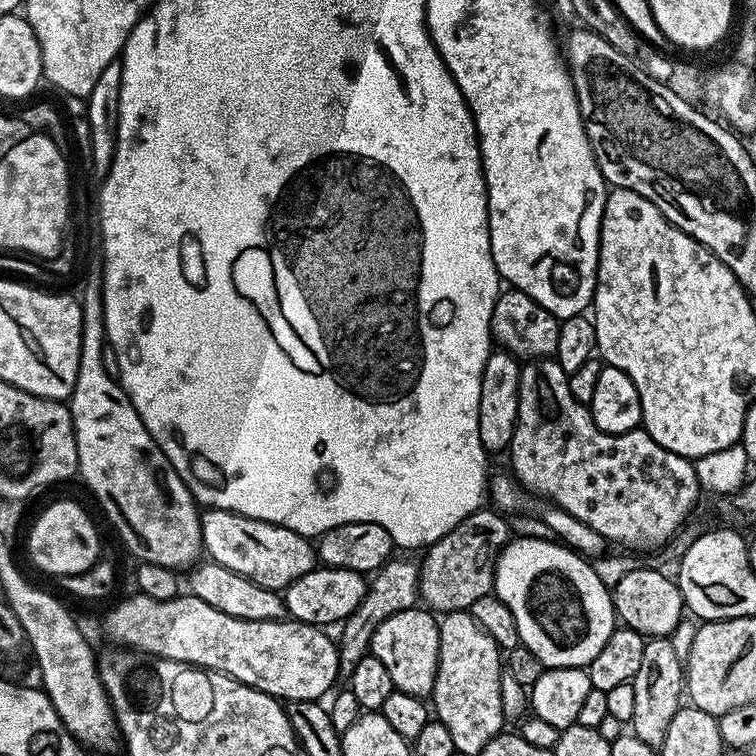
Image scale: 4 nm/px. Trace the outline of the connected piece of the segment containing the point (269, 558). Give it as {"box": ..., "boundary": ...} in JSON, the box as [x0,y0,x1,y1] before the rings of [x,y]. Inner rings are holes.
{"box":[200,508,318,590],"boundary":[[[204,508],[200,512],[200,533],[203,551],[212,555],[211,563],[226,566],[226,570],[234,570],[234,574],[242,574],[263,588],[283,590],[318,564],[309,537],[299,536],[281,524],[262,522],[221,508]]]}

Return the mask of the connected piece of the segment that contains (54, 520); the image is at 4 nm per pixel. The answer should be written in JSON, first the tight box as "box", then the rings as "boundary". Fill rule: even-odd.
{"box":[28,500,100,578],"boundary":[[[60,500],[52,504],[32,524],[28,532],[28,552],[32,560],[53,578],[82,574],[95,564],[100,552],[100,536],[92,520],[72,500]],[[100,552],[100,553],[99,553]]]}

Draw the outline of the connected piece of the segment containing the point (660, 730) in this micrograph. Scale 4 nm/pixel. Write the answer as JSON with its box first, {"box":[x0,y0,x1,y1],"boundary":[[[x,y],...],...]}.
{"box":[631,638,686,750],"boundary":[[[652,638],[645,643],[642,650],[642,666],[638,666],[638,674],[632,679],[631,684],[634,686],[631,735],[648,743],[653,750],[659,749],[670,726],[670,718],[674,718],[674,714],[682,706],[682,693],[686,688],[686,668],[678,654],[674,654],[671,639]]]}

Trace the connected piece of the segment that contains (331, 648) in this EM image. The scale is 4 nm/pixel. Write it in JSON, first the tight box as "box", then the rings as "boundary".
{"box":[104,594,340,702],"boundary":[[[132,594],[129,600],[122,601],[105,618],[104,632],[112,639],[113,645],[142,652],[145,656],[159,656],[162,660],[182,662],[185,666],[222,672],[226,676],[233,676],[246,686],[265,692],[267,696],[275,696],[281,702],[319,701],[322,696],[327,697],[333,691],[332,683],[340,676],[340,649],[337,641],[333,637],[331,640],[324,633],[327,631],[323,627],[304,624],[301,620],[291,618],[282,620],[230,618],[230,614],[222,614],[222,610],[214,610],[214,606],[206,606],[202,598],[191,594],[181,594],[166,602],[158,602],[158,598]]]}

